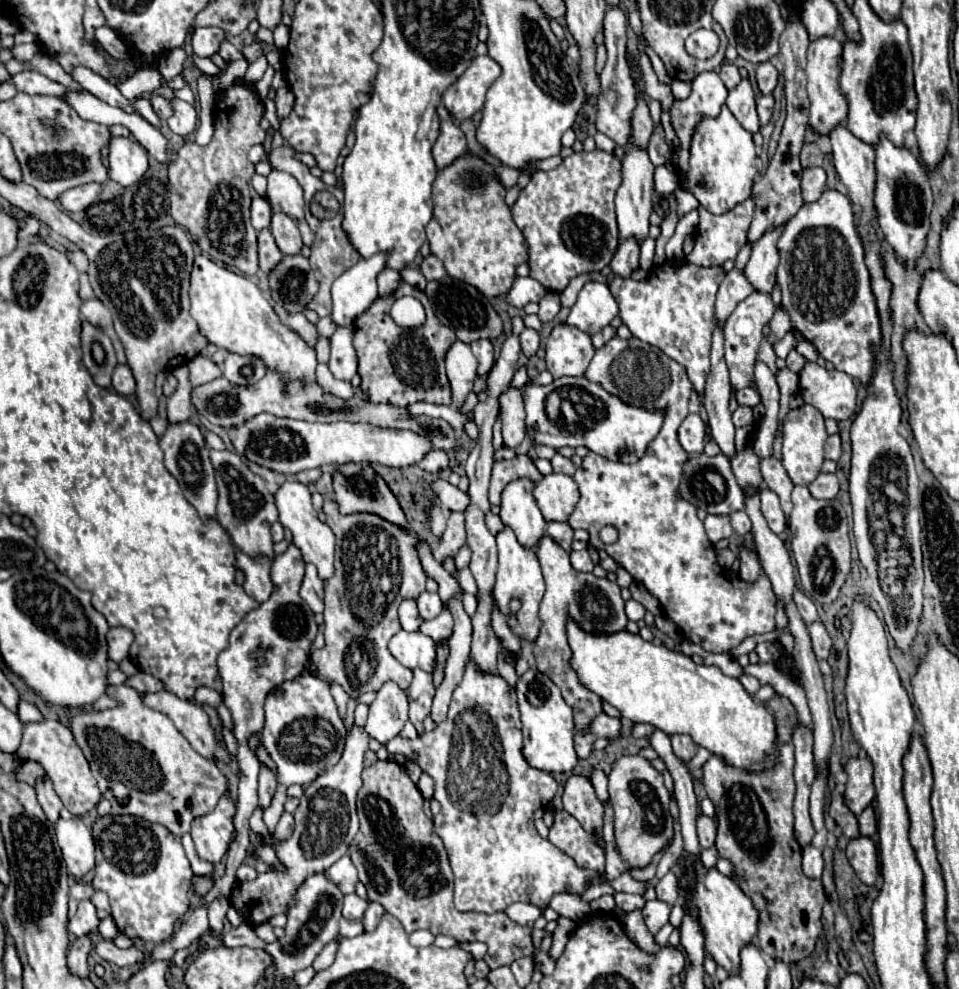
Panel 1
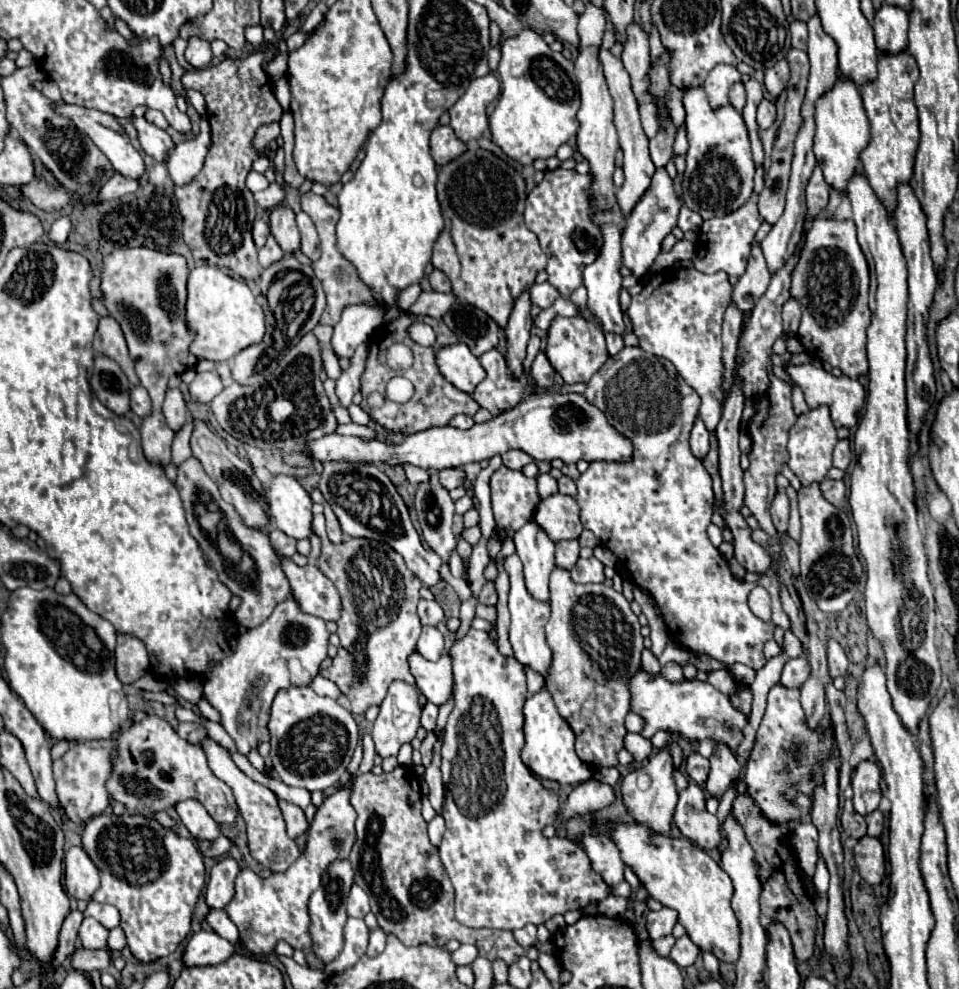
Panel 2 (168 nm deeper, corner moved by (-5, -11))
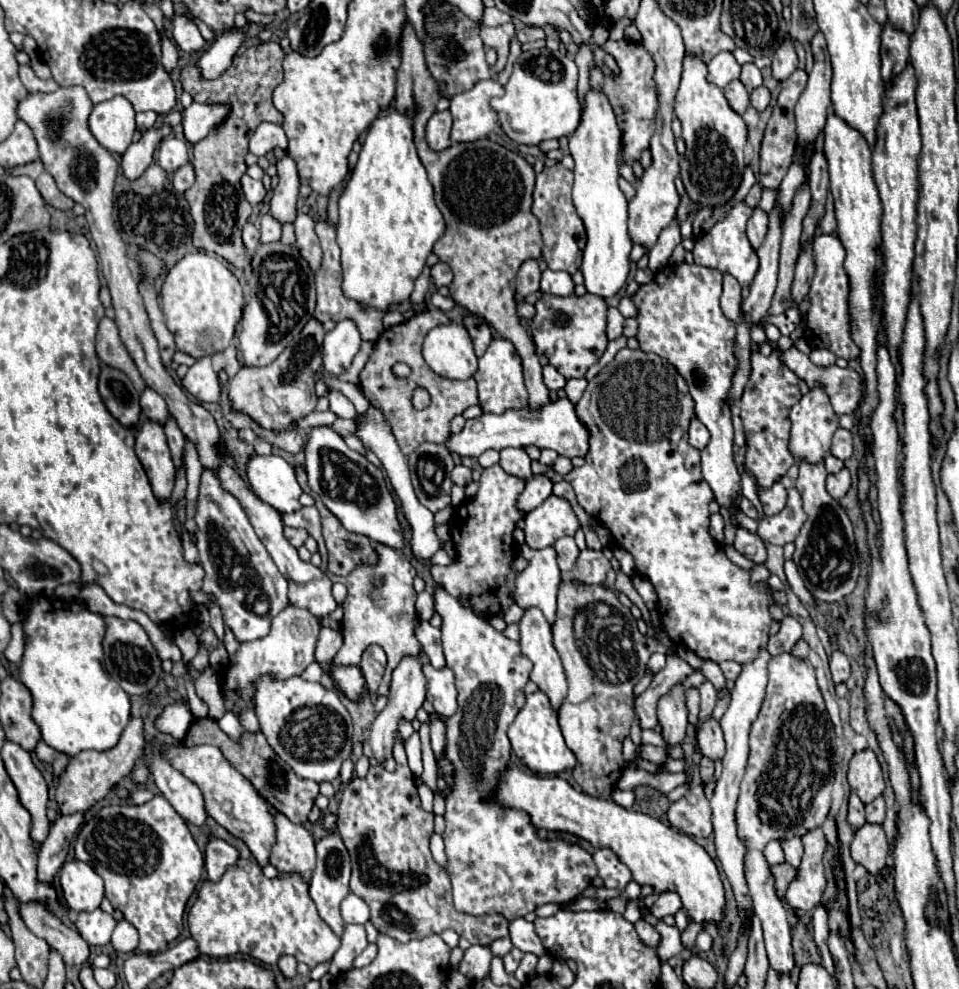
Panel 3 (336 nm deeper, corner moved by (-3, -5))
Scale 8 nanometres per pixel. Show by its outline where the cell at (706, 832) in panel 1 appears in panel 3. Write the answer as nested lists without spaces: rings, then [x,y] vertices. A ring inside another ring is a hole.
[[[703,785],[691,787],[679,801],[669,807],[669,823],[687,833],[689,837],[709,837],[713,833],[711,825],[711,807],[703,795]]]

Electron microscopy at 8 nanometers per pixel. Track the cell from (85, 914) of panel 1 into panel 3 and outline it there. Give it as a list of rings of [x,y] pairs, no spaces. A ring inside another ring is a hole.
[[[101,909],[83,911],[83,913],[79,913],[79,917],[75,921],[75,927],[81,933],[81,937],[89,945],[99,945],[99,947],[103,947],[103,945],[109,943],[115,925],[117,923],[115,923],[113,915],[101,911]]]

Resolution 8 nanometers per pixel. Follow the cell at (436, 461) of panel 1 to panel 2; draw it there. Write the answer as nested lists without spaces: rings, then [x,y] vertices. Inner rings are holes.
[[[441,469],[439,471],[439,477],[441,477],[441,483],[445,485],[445,489],[451,491],[451,489],[463,485],[465,471],[463,469]]]

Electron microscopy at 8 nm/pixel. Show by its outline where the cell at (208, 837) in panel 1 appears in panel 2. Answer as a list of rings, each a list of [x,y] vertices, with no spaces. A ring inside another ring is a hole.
[[[185,799],[185,801],[175,803],[175,811],[179,813],[181,823],[189,829],[189,833],[195,839],[213,841],[221,835],[219,825],[209,817],[205,807],[197,799]]]

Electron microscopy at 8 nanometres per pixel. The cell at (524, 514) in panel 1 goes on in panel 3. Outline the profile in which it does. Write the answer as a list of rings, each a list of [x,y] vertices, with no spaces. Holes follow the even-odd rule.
[[[527,543],[519,547],[519,555],[527,561],[527,567],[517,573],[513,599],[519,607],[539,607],[549,623],[555,621],[557,585],[561,581],[557,567],[557,553],[553,547],[531,549]]]

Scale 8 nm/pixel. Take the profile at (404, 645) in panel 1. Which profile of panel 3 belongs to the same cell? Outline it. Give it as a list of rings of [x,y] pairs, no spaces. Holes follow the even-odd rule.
[[[423,663],[423,673],[427,677],[427,699],[433,703],[437,715],[453,715],[457,711],[457,689],[453,671],[449,667],[435,669],[431,667],[431,663]]]

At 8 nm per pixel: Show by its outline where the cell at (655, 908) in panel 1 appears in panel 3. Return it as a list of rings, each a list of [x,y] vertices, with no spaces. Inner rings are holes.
[[[665,891],[659,895],[659,899],[651,905],[651,915],[655,919],[663,919],[667,915],[675,915],[681,909],[681,899],[677,893]]]

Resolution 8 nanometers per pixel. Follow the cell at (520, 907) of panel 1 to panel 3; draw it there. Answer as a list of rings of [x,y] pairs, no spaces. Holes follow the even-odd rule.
[[[513,919],[509,923],[509,931],[511,931],[511,941],[517,949],[521,949],[523,953],[535,953],[537,957],[545,955],[545,947],[539,939],[539,935],[535,933],[533,923],[529,923],[527,919]]]

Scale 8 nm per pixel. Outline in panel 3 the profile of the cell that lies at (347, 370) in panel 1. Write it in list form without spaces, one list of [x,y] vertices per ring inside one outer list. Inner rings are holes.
[[[331,391],[331,393],[329,393],[329,401],[331,401],[331,411],[333,411],[337,417],[353,419],[353,417],[357,415],[353,403],[351,403],[341,391]]]

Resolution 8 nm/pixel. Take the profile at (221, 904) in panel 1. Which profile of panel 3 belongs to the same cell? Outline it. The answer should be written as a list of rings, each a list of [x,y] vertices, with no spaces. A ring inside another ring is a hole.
[[[209,837],[207,849],[205,849],[205,869],[207,869],[209,881],[213,883],[219,881],[225,875],[227,867],[233,865],[237,859],[239,859],[239,853],[235,847],[231,847],[221,839]]]

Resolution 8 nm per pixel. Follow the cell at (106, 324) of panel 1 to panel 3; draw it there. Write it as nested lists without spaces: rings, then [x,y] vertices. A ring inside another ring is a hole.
[[[103,317],[99,323],[99,329],[97,329],[97,355],[105,365],[121,369],[131,379],[131,383],[137,391],[145,389],[145,383],[139,375],[139,369],[135,367],[127,347],[123,347],[119,327],[109,317]]]

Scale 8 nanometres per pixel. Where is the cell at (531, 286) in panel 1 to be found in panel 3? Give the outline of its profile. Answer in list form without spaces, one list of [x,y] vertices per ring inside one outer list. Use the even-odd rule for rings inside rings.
[[[543,271],[541,275],[541,291],[547,295],[571,295],[573,293],[571,275],[565,271]]]

